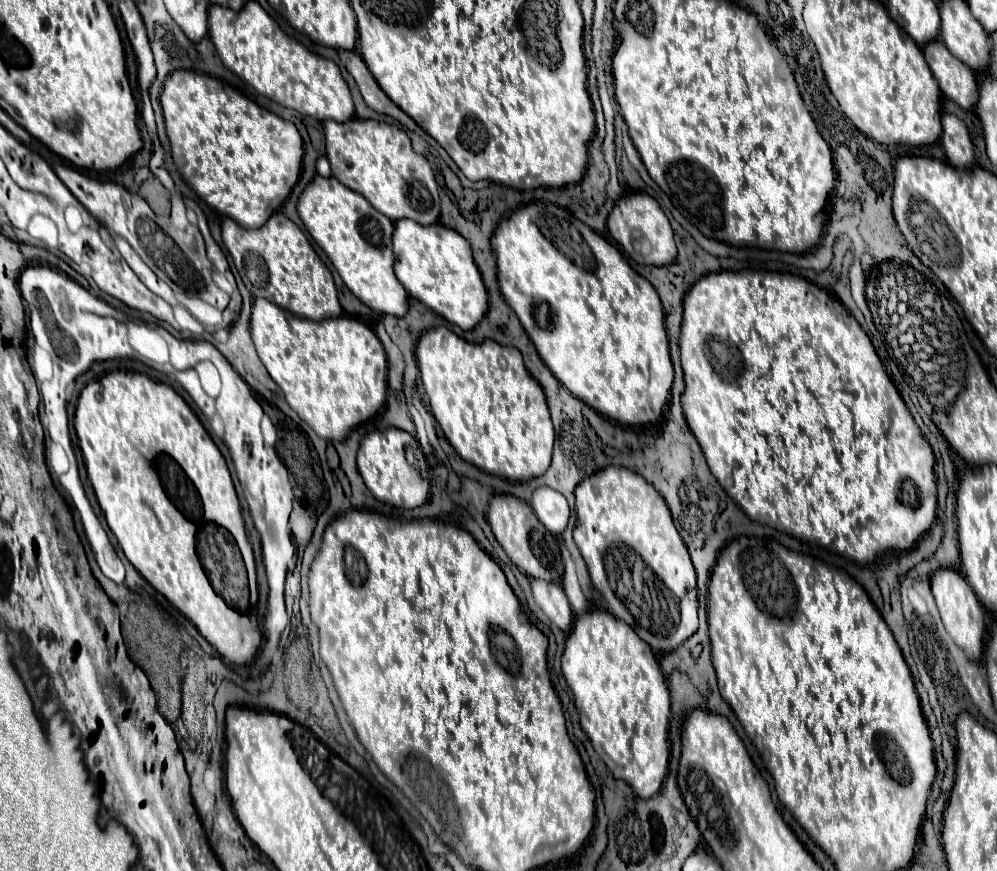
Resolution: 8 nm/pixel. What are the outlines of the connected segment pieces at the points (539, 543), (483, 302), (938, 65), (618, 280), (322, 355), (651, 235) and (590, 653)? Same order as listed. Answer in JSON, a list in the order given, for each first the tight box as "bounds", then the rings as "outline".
[{"bounds":[488,494,564,584],"outline":[[[508,494],[494,496],[488,508],[488,522],[492,526],[498,544],[504,548],[508,558],[518,566],[518,570],[522,570],[530,578],[542,578],[560,584],[564,564],[562,564],[558,540],[542,526],[542,522],[536,518],[532,508],[524,500]]]},{"bounds":[394,220,488,330],"outline":[[[398,220],[394,230],[394,272],[408,294],[462,330],[472,330],[488,310],[488,294],[472,258],[468,240],[444,224],[422,226]]]},{"bounds":[924,40,978,110],"outline":[[[940,40],[924,46],[924,58],[946,98],[954,100],[964,110],[976,106],[978,98],[976,74],[958,58],[954,58]]]},{"bounds":[492,202,674,428],"outline":[[[534,202],[534,204],[524,206],[522,210],[512,212],[506,220],[502,220],[498,224],[498,230],[492,238],[492,248],[494,248],[496,258],[498,258],[498,282],[500,282],[500,290],[504,294],[504,300],[516,312],[520,324],[524,326],[530,340],[534,342],[540,358],[548,364],[552,374],[556,374],[556,378],[572,392],[572,396],[580,398],[584,404],[588,404],[600,416],[614,420],[618,424],[660,428],[660,424],[662,424],[660,418],[662,418],[664,408],[668,404],[668,396],[670,396],[670,388],[672,388],[672,380],[674,380],[674,368],[670,362],[668,336],[666,336],[666,328],[664,328],[664,310],[662,310],[660,298],[658,298],[656,290],[650,286],[650,282],[630,268],[630,264],[622,258],[618,248],[614,248],[610,242],[606,242],[602,236],[598,236],[586,224],[576,220],[566,208],[560,208],[554,204]]]},{"bounds":[250,298,388,440],"outline":[[[256,298],[252,306],[250,332],[254,348],[272,380],[282,388],[286,402],[298,416],[324,440],[344,440],[354,426],[374,418],[386,404],[388,360],[378,336],[362,322],[342,316],[322,322],[300,320],[300,316],[276,306],[270,300]]]},{"bounds":[608,194,676,266],"outline":[[[648,194],[624,196],[608,216],[608,230],[620,248],[638,264],[666,266],[676,260],[676,242],[670,222],[658,202]]]},{"bounds":[562,610,670,798],"outline":[[[606,610],[586,612],[576,618],[572,632],[566,638],[566,650],[562,654],[562,674],[574,692],[576,708],[580,712],[582,730],[592,740],[596,754],[604,760],[608,770],[628,782],[640,798],[652,798],[660,792],[670,758],[670,692],[660,664],[648,644],[626,624],[614,618]]]}]

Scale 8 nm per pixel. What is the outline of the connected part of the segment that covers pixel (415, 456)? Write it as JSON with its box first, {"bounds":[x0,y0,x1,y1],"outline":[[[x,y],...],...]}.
{"bounds":[358,428,430,508],"outline":[[[384,428],[366,434],[358,450],[358,472],[372,496],[384,504],[396,508],[418,508],[428,500],[430,480],[424,454],[418,440],[404,430]]]}

